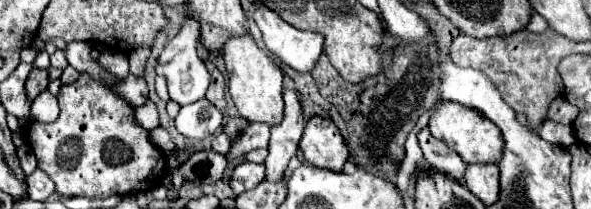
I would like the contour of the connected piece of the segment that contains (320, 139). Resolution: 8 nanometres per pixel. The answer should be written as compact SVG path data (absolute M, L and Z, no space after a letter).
M313 116L307 122L299 148L303 150L303 156L309 164L327 168L331 172L341 172L349 158L349 148L341 132L329 118L321 116Z

